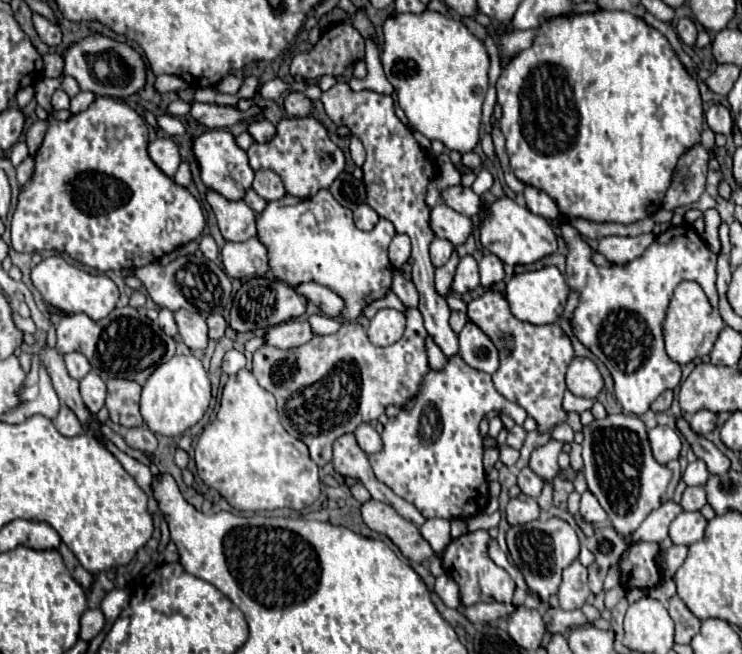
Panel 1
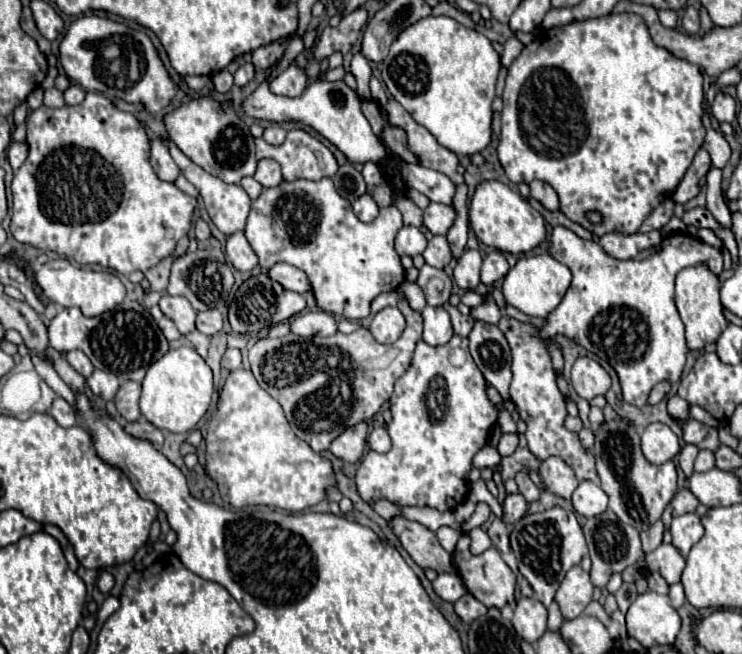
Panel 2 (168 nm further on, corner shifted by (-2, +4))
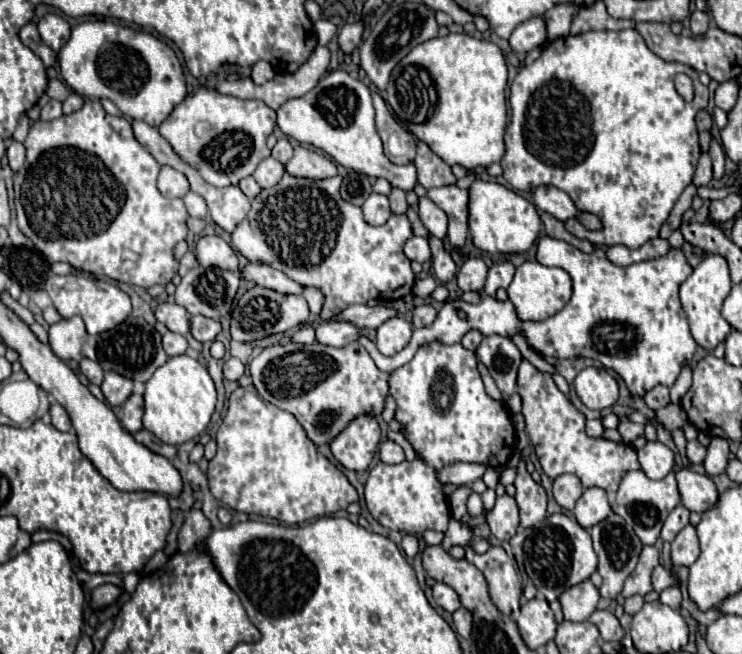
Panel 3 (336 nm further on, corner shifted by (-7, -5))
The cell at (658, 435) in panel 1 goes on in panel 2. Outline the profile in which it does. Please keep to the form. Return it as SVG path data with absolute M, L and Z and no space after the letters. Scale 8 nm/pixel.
M652 423L642 431L642 451L654 465L662 465L680 453L676 433L664 423Z

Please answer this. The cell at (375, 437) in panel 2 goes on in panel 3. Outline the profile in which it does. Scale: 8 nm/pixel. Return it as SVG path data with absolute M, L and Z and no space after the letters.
M385 440L381 442L379 446L379 456L381 456L381 462L385 464L401 464L405 460L405 452L399 444L391 442L391 440Z

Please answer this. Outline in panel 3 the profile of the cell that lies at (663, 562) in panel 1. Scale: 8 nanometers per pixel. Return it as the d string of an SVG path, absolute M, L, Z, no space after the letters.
M657 566L657 568L653 570L653 574L651 574L651 584L653 584L653 590L655 590L655 592L661 592L661 590L665 590L665 588L669 588L669 586L675 586L677 582L675 582L675 578L671 576L671 572L669 572L667 568Z

